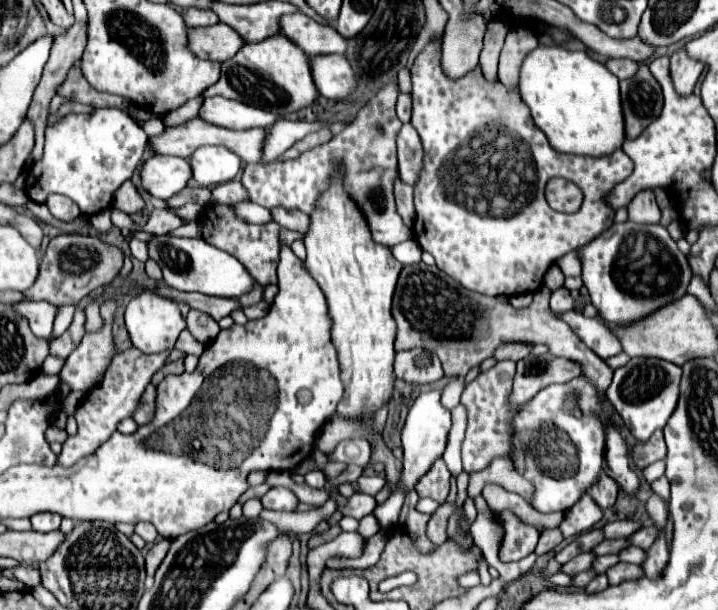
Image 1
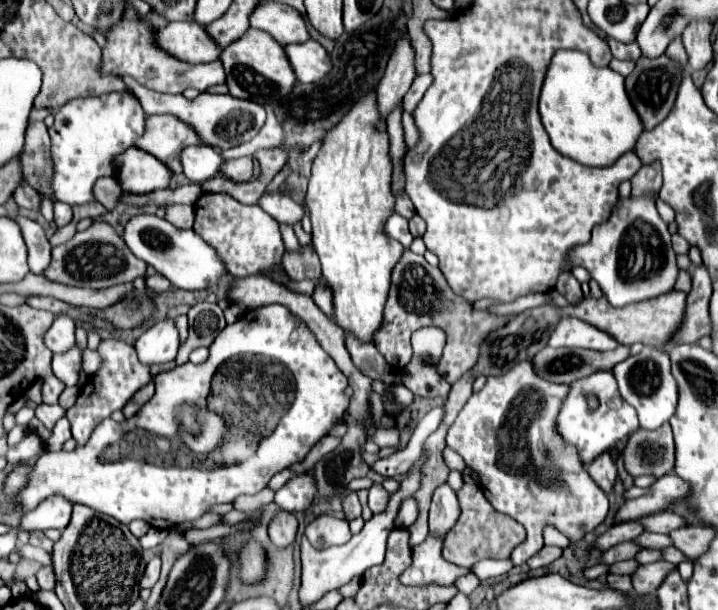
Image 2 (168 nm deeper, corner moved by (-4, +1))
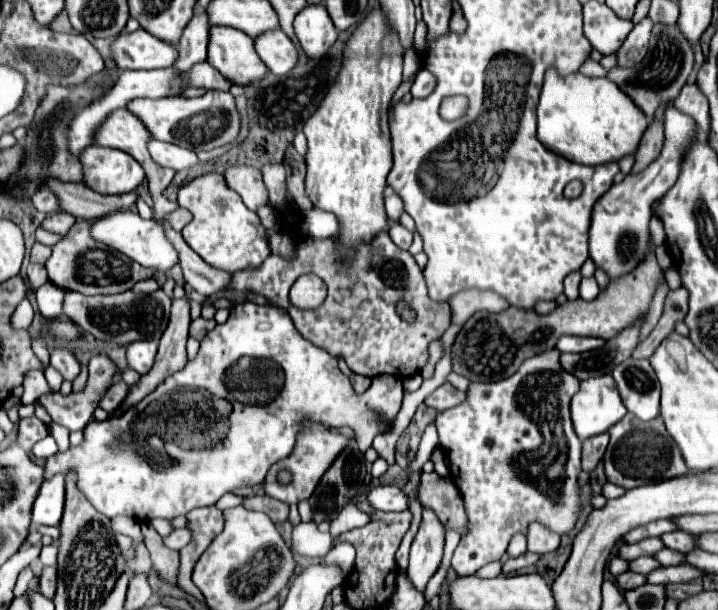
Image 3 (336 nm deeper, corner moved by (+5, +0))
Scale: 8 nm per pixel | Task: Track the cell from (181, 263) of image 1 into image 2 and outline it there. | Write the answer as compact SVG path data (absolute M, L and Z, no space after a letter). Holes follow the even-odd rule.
M140 213L128 219L124 225L124 243L128 249L148 265L152 265L160 275L164 275L172 287L180 289L206 289L220 279L224 267L220 265L220 257L212 251L192 229L172 227L166 219L150 213Z

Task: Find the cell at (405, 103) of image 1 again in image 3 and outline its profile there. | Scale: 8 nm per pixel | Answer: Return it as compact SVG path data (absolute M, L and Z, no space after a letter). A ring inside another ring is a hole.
M421 68L413 86L411 86L413 98L425 98L433 92L433 88L435 88L435 76L431 72L427 72L425 68Z

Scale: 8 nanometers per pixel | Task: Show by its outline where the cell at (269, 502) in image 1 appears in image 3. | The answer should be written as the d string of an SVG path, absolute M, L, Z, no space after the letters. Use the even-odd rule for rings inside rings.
M305 424L303 432L297 438L293 454L271 466L271 470L269 470L267 478L265 478L265 494L275 498L275 500L281 500L281 502L285 502L289 506L291 504L299 504L301 500L307 500L313 494L313 490L315 490L317 482L321 480L323 472L331 466L331 462L345 448L347 442L349 442L349 438L331 434L331 430L327 426L323 426L323 424ZM281 470L287 470L291 474L291 482L289 484L281 484L277 480Z

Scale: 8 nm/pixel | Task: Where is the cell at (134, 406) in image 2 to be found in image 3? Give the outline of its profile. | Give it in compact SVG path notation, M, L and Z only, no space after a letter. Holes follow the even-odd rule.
M123 380L115 382L107 394L101 398L101 408L107 412L107 414L113 414L115 410L119 410L127 398L127 392L129 392L129 384L125 384Z

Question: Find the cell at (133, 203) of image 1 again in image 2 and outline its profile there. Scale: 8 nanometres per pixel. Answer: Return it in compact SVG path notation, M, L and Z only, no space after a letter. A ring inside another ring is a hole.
M100 177L94 185L94 197L110 211L118 205L118 197L122 195L122 189L114 177Z

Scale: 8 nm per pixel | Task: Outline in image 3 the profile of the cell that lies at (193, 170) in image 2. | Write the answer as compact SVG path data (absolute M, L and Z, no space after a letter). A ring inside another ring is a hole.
M153 140L149 144L149 152L151 152L151 158L159 164L159 166L165 166L165 168L171 168L171 170L189 170L189 168L195 168L201 164L199 156L189 150L189 148L179 148L175 144L167 144L167 142L159 142L159 140Z

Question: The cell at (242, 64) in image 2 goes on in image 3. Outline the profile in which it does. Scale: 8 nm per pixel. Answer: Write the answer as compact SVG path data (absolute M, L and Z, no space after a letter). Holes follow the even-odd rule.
M211 26L207 62L235 86L255 84L269 72L255 52L253 38L227 26Z

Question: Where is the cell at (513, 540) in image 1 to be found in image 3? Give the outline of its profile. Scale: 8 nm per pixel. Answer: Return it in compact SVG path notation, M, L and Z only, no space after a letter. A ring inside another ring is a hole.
M547 350L531 360L525 360L509 378L497 382L471 382L467 400L437 416L439 446L447 452L451 476L463 492L467 516L471 522L469 534L461 538L453 554L453 570L459 576L471 576L481 566L501 560L507 544L515 534L529 532L533 522L543 524L559 536L569 534L581 516L581 440L573 432L569 418L569 400L579 390L579 380L565 372L559 364L559 350Z

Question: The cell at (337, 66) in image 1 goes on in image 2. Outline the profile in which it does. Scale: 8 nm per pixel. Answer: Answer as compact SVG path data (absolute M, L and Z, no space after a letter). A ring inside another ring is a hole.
M316 41L284 45L284 53L300 83L314 83L328 73L328 53Z

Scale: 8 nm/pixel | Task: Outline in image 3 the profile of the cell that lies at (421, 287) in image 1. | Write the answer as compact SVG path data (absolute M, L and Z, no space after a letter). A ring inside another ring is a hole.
M293 210L283 212L283 226L299 238L295 258L283 260L281 256L269 256L257 268L245 268L233 274L233 294L257 292L271 298L275 304L285 308L295 322L295 328L335 358L343 358L347 366L361 376L399 376L409 378L419 374L429 358L429 344L451 326L451 308L443 302L433 302L427 294L423 270L415 258L397 248L387 232L381 232L373 244L361 246L347 266L339 266L333 256L331 240L303 238L299 232L299 214ZM301 274L315 274L327 284L327 298L319 308L303 310L289 302L289 291ZM407 302L415 312L415 320L407 322L399 312L397 304Z

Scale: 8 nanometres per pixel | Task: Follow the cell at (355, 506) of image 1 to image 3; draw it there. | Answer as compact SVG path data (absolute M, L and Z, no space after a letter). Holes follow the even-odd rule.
M375 486L367 494L367 502L381 512L401 512L407 508L407 494L399 486Z

